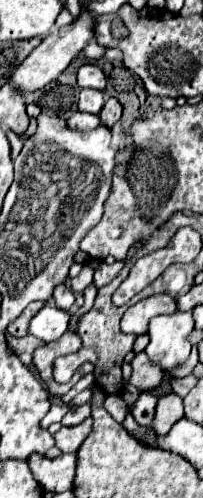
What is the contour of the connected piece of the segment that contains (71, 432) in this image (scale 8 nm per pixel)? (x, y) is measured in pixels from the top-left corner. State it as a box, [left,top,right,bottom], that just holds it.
[54,417,92,453]

